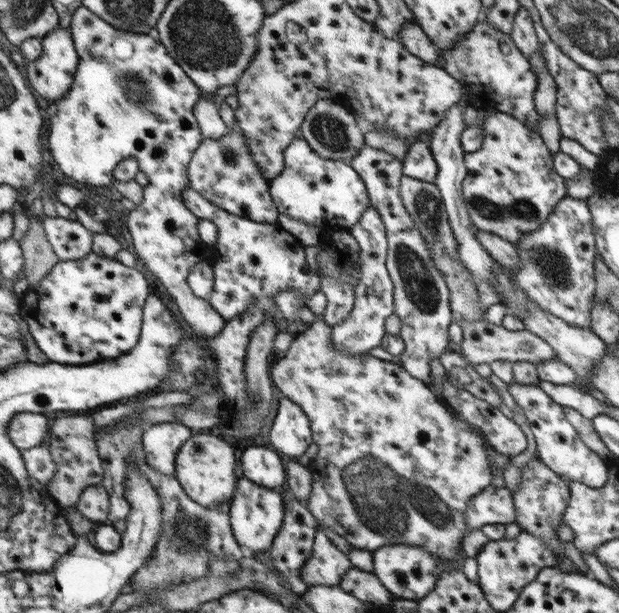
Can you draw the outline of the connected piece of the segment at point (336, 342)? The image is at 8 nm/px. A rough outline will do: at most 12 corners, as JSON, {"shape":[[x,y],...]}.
{"shape":[[368,206],[348,231],[359,244],[353,308],[332,326],[339,352],[379,346],[393,314],[387,240]]}

